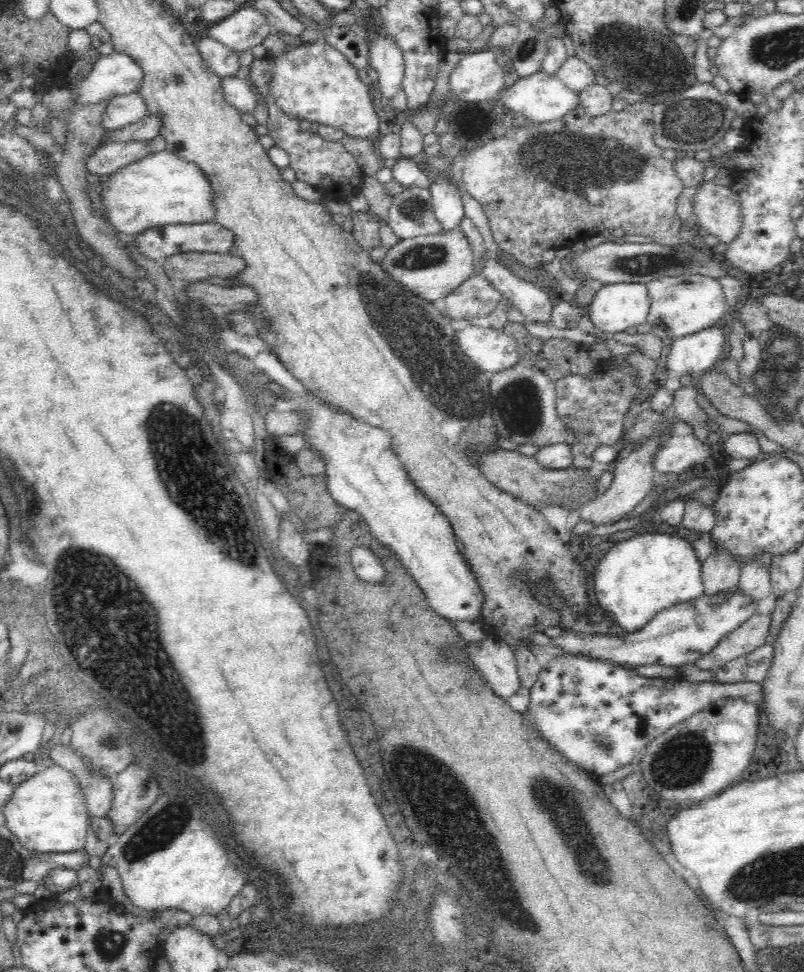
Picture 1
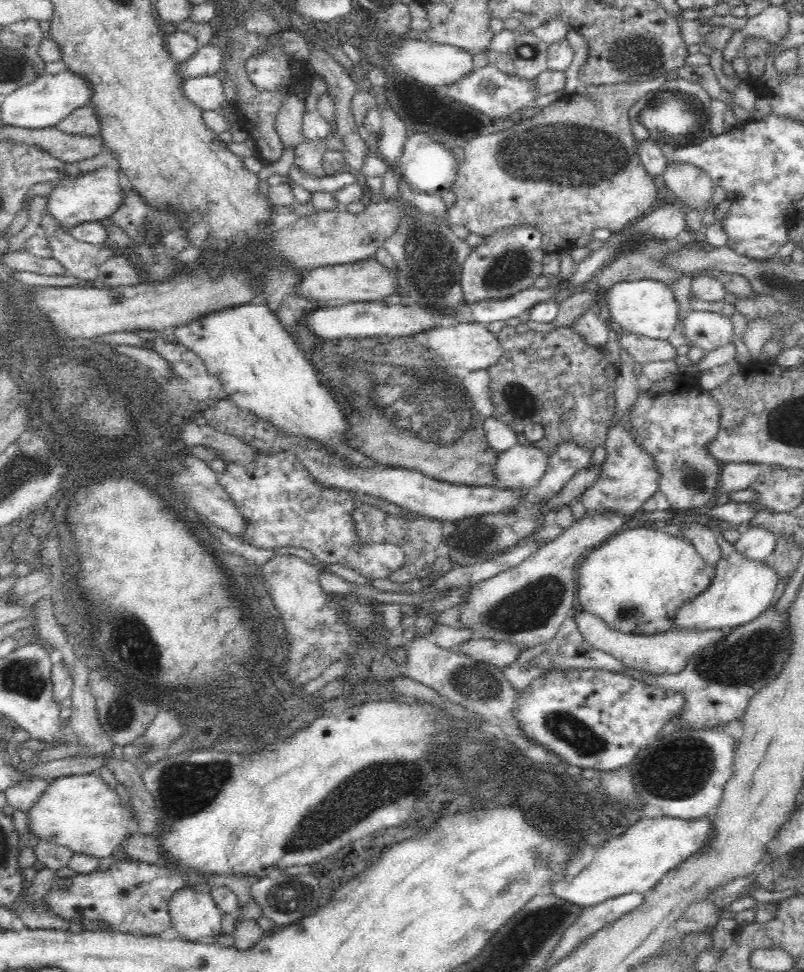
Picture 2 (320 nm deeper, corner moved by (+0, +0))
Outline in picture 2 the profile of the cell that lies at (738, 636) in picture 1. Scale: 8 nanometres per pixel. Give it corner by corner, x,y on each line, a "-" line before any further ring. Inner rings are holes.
579,609
578,613
575,613
573,618
576,621
578,631
582,633
586,642
590,643
594,649
614,656
629,668
646,671
653,675
680,672
684,668
686,660
690,658
690,654
694,654
696,650
708,648
710,644
720,642
724,638
724,634
728,632
726,628
710,628
710,630
697,630
696,628
696,630
672,630
648,636
634,633
626,634
612,630
602,618
581,609

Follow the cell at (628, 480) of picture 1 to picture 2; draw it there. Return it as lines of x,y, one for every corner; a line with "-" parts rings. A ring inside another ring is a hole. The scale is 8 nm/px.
604,511
602,513
587,513
581,519
574,522
563,530
554,540
547,542
539,550
532,553
524,562
509,568
488,578
482,582
476,582
464,598
459,600
458,621
460,628
466,628
473,632
474,637
494,641
516,643
520,650
529,649
536,645
551,641
558,632
562,623
566,620
566,612
572,608
572,602
576,592
574,583
574,566
580,556
586,555
588,548
593,548
606,541
610,536
622,530
620,526
629,517
622,513

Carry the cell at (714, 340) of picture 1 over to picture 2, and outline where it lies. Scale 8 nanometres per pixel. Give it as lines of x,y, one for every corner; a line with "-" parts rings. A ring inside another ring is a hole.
690,309
683,320
682,333
701,351
710,351
732,341
730,317
715,311

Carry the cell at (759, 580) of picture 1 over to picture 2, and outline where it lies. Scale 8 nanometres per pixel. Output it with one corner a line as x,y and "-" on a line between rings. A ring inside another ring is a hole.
745,526
735,542
735,549
750,560
764,560
772,554
777,538
767,528

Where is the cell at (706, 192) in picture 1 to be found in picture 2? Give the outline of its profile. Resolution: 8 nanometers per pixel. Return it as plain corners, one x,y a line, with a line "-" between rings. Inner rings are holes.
666,162
664,166
665,185
689,210
705,208
712,200
714,183
706,171
685,162

